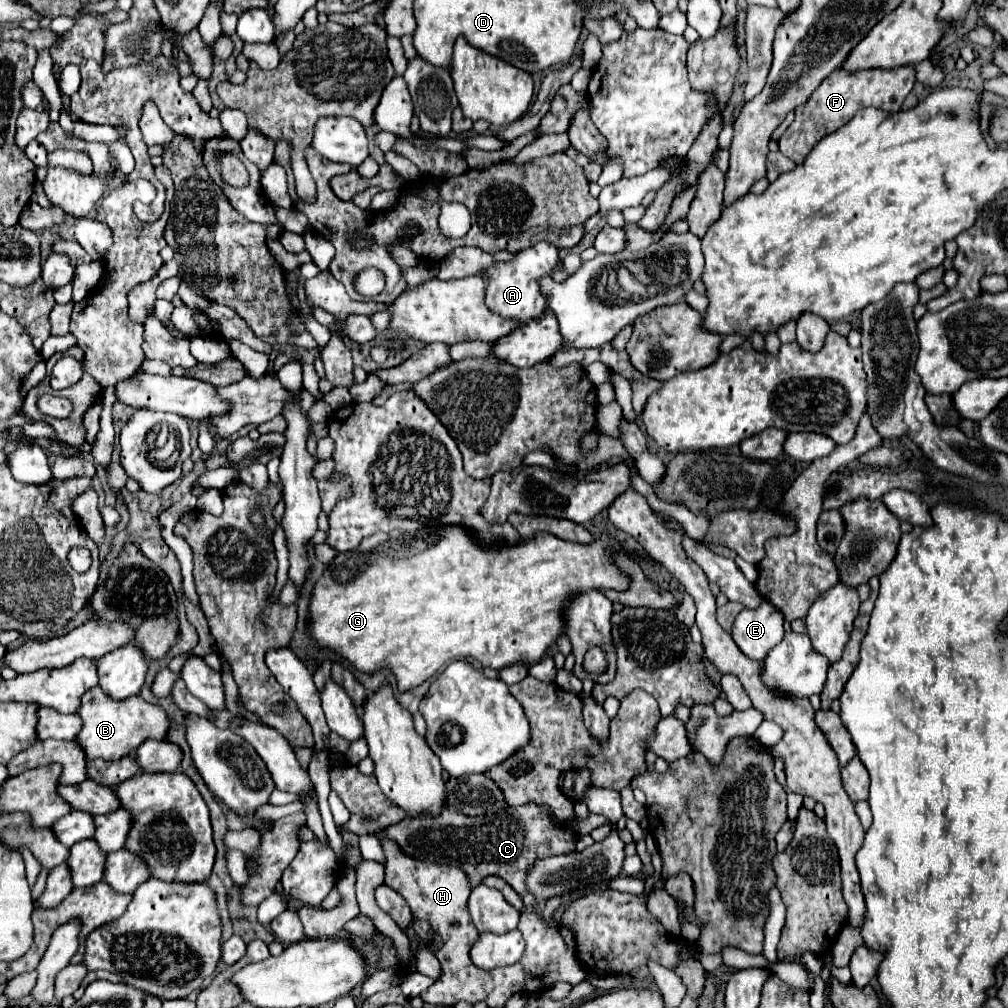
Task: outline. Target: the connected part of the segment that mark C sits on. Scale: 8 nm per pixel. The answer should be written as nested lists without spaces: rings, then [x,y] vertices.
[[[445,802],[441,814],[421,814],[421,818],[405,818],[377,836],[385,834],[399,842],[399,846],[417,860],[461,866],[467,872],[471,886],[477,886],[477,882],[491,874],[503,878],[523,898],[525,908],[537,906],[535,896],[525,884],[533,862],[555,854],[573,854],[575,842],[579,838],[565,824],[555,824],[555,816],[547,806],[535,802],[527,802],[517,808],[509,806],[493,816],[465,816]]]

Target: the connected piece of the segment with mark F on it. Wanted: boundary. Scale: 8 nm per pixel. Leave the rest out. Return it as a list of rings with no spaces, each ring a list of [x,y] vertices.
[[[897,66],[891,70],[883,68],[871,68],[871,70],[857,70],[847,72],[843,68],[835,70],[829,78],[821,82],[821,86],[813,92],[809,102],[805,106],[799,106],[795,110],[793,124],[785,130],[785,134],[779,138],[779,150],[791,158],[795,164],[803,164],[805,156],[811,152],[811,148],[829,132],[835,132],[839,126],[847,124],[857,110],[861,108],[881,108],[887,112],[899,112],[905,96],[913,90],[915,84],[915,68],[913,66]]]

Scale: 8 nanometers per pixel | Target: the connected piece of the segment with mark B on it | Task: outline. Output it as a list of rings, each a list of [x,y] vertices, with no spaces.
[[[95,686],[93,690],[85,692],[85,698],[81,700],[79,716],[83,718],[83,730],[77,736],[77,742],[83,746],[89,760],[103,758],[103,760],[119,760],[127,754],[133,754],[137,746],[141,746],[143,740],[165,740],[171,720],[167,712],[151,702],[145,702],[139,694],[115,700],[109,694],[101,690],[101,686]]]

